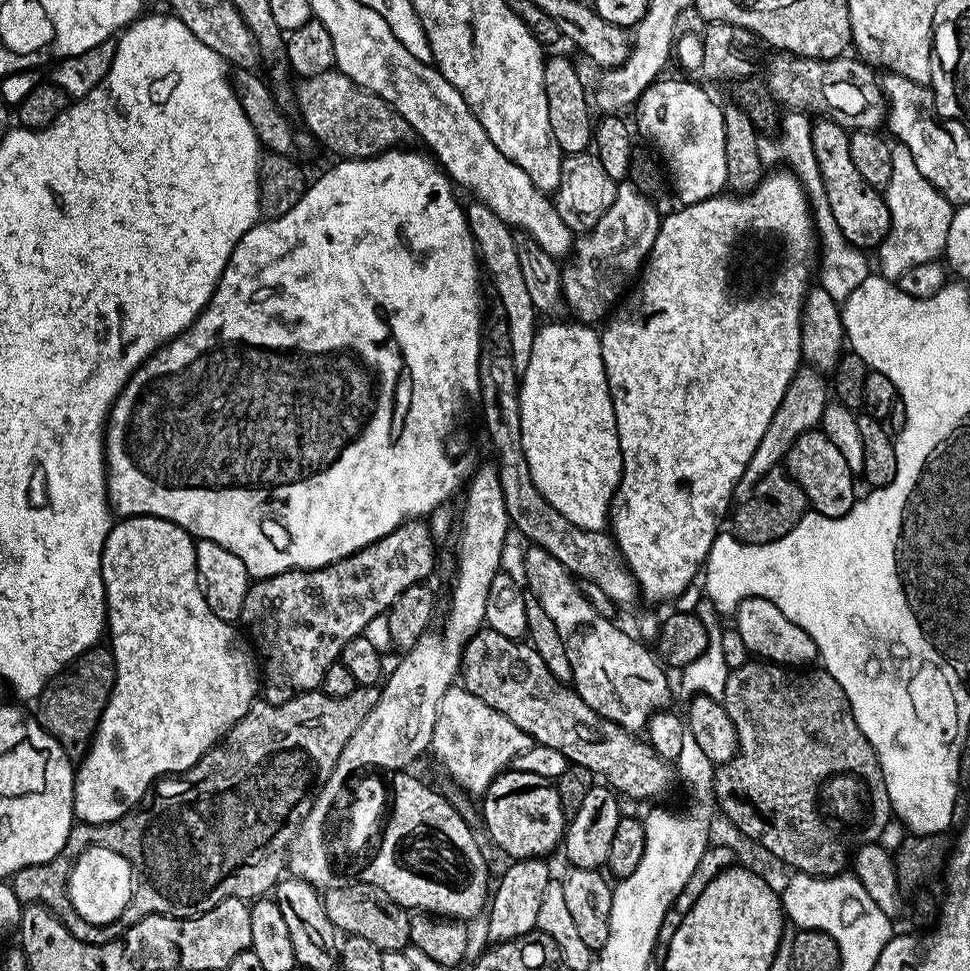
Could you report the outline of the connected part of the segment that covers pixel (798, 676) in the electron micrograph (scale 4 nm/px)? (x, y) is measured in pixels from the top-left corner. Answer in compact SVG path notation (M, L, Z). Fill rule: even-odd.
M749 662L729 671L722 703L726 714L730 714L730 722L734 722L734 730L738 734L738 750L736 756L730 758L730 762L719 765L715 769L713 782L715 807L733 823L734 827L772 852L785 867L789 868L790 866L792 868L789 869L797 873L812 876L839 876L847 869L845 866L847 862L849 865L855 847L859 844L877 843L881 839L880 835L887 830L888 819L891 821L894 813L890 794L886 790L882 766L878 762L876 752L870 746L866 734L862 734L862 730L854 718L852 707L842 690L842 686L838 686L838 682L834 682L834 678L829 672L823 670L808 671L812 670L801 670L796 666L785 666L771 662Z

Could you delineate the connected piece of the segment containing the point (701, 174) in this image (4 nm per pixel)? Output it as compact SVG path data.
M661 78L641 94L635 112L635 127L652 139L651 147L658 153L670 177L675 199L681 205L697 204L725 191L726 142L719 103L716 105L698 85L688 80Z

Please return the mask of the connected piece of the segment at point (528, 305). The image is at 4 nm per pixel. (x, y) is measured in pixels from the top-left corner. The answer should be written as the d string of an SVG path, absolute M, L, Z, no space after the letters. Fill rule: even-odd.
M473 199L472 205L467 205L466 215L468 229L476 240L478 259L483 271L492 279L492 288L496 291L499 307L504 309L506 322L510 330L510 350L514 354L514 362L517 369L524 369L530 362L530 350L534 346L536 329L538 327L538 313L536 304L530 302L530 294L522 275L521 260L518 258L518 236L515 231L502 218L490 210L482 201ZM537 319L537 320L536 320Z

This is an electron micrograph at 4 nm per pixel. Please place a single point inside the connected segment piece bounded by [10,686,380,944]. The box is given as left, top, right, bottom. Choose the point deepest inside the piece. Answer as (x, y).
(221, 829)

